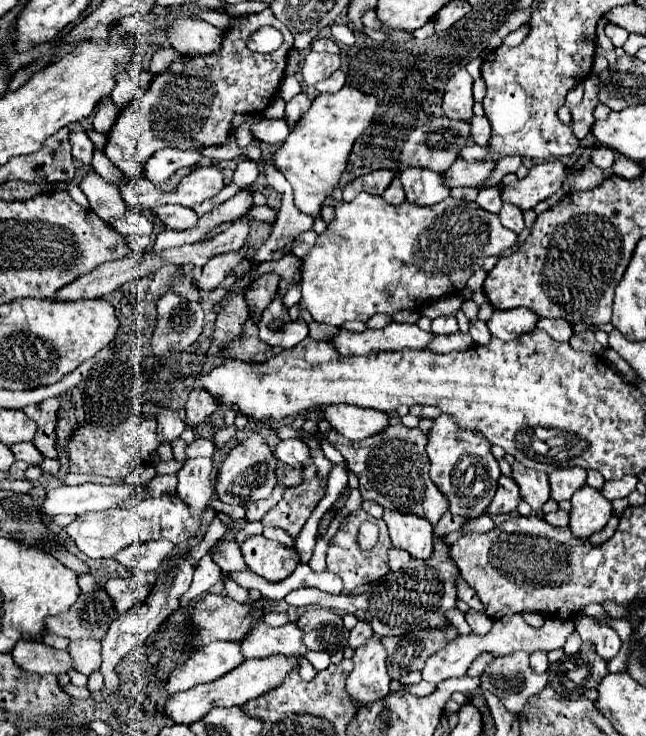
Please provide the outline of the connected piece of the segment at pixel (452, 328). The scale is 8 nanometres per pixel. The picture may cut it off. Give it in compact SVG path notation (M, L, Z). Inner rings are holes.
M439 316L433 320L433 332L435 334L455 334L457 332L457 320L455 316Z

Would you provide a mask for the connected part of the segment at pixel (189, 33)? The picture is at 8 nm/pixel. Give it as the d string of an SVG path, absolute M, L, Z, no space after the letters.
M179 16L167 28L169 46L185 56L213 54L221 48L223 32L195 16Z

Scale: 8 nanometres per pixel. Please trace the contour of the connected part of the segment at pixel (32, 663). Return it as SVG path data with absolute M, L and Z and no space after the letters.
M19 640L13 646L13 662L35 674L61 674L73 668L73 660L67 650L55 650L39 640Z

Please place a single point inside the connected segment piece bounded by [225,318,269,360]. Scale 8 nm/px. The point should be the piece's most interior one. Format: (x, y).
(249, 344)

